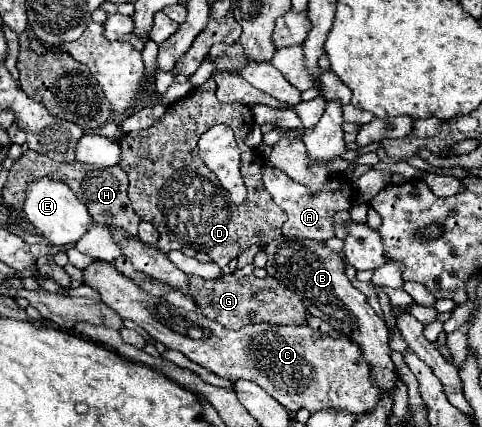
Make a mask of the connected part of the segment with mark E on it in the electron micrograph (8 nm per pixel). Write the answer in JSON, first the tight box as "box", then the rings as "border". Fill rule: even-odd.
{"box":[25,178,95,246],"border":[[[39,178],[29,184],[25,200],[25,216],[55,246],[65,246],[81,240],[81,236],[85,236],[89,226],[95,222],[87,212],[87,206],[79,202],[79,198],[71,192],[71,188],[51,178]]]}

